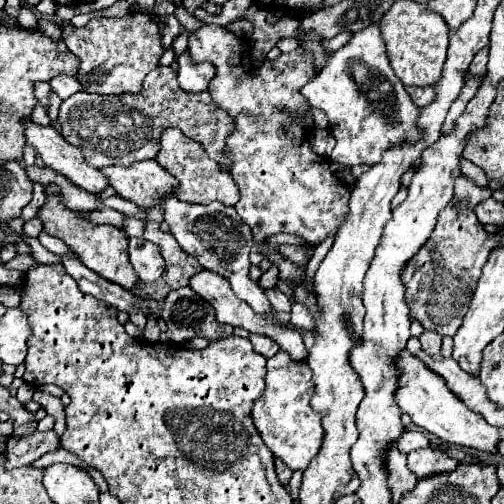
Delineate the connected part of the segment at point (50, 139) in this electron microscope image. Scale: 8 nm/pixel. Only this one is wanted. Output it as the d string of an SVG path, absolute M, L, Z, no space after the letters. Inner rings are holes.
M32 121L26 123L26 141L38 149L48 169L64 175L76 187L100 195L108 187L104 173L84 161L80 149L74 149L54 127L38 127Z

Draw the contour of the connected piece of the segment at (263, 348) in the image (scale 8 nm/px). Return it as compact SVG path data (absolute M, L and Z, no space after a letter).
M250 335L248 339L252 341L254 351L260 353L262 357L266 357L266 359L270 359L272 355L278 353L278 345L276 345L272 339L268 339L268 337L262 337L262 335Z

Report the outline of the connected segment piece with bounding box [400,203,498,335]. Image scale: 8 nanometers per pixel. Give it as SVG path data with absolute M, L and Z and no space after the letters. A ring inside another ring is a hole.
M448 203L444 213L438 217L432 237L424 243L424 249L420 249L420 253L404 265L404 273L400 275L406 287L404 299L410 307L410 319L420 321L426 331L454 335L462 325L464 313L468 311L488 253L496 249L496 245L498 241L486 233L470 209L456 211L456 207Z

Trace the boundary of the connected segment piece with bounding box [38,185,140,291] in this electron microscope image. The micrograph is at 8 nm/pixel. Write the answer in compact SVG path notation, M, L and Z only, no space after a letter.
M48 185L46 203L38 211L38 219L42 219L44 231L48 235L64 241L78 255L80 263L86 265L88 269L96 271L100 277L104 277L128 291L132 291L140 283L140 279L136 277L136 271L132 269L132 265L128 261L128 237L124 235L124 231L120 231L118 227L112 227L112 225L94 225L94 223L80 219L78 211L70 211L62 205L56 185Z

